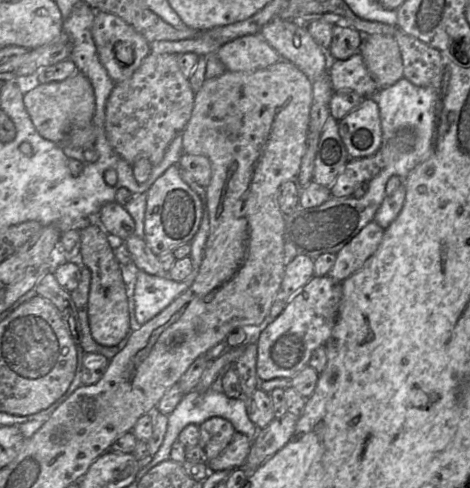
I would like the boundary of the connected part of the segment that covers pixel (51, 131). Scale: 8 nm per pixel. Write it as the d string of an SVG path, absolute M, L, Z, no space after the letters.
M78 71L63 81L39 83L24 94L24 105L38 133L55 143L63 143L71 130L93 124L96 111L93 86Z

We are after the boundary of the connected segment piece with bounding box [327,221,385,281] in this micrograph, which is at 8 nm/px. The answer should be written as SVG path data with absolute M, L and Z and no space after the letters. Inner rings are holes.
M375 221L369 222L338 253L336 261L327 274L337 281L344 281L358 271L378 249L385 229Z

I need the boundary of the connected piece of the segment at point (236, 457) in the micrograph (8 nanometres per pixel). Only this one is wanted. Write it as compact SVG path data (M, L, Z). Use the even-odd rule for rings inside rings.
M235 431L227 447L217 457L205 461L209 471L234 470L243 467L251 445L250 438Z

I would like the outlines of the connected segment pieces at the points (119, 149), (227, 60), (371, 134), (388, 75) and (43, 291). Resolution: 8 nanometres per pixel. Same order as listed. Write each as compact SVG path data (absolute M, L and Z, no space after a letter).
M150 53L130 78L116 83L106 102L105 132L113 149L122 159L133 165L141 158L147 158L152 166L158 165L171 141L182 133L193 110L195 92L189 80L184 77L178 65L180 54Z
M249 34L223 44L215 56L226 70L233 72L256 71L285 59L259 34Z
M370 97L339 120L339 134L351 159L374 155L382 145L378 104Z
M363 36L360 53L379 89L391 86L403 77L403 60L394 36Z
M54 273L44 274L35 286L37 295L54 305L66 323L74 343L80 342L80 321L70 293L63 289L54 277Z

